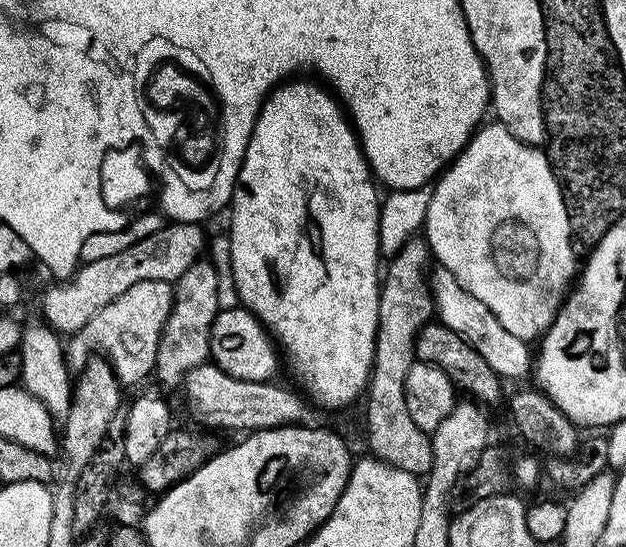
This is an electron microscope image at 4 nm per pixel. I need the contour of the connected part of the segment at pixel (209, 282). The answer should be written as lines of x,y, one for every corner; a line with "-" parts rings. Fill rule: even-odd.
197,261
176,280
174,308
170,310
160,337
154,365
156,375
164,382
181,384
193,367
199,367
210,359
210,330
219,310
218,271
210,263

